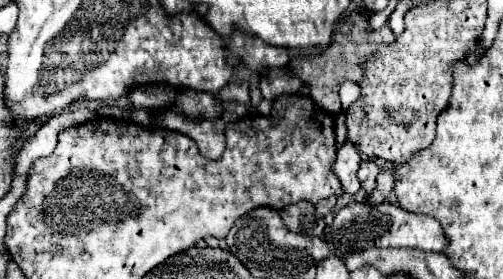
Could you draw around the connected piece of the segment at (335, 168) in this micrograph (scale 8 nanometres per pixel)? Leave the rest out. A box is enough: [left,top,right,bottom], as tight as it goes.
[332,142,362,194]

